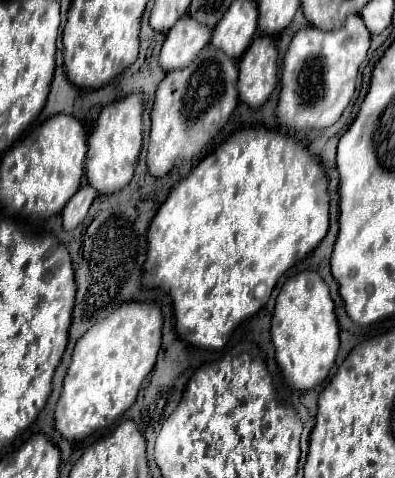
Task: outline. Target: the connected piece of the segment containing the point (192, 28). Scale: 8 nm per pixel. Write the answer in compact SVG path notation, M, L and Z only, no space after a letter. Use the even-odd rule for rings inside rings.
M190 16L180 18L166 34L158 64L164 68L164 72L186 68L210 42L210 34L210 28L202 28L202 24L196 24L196 20Z

